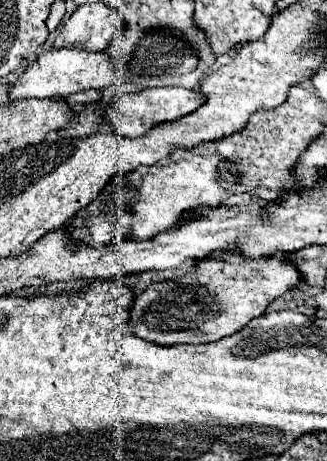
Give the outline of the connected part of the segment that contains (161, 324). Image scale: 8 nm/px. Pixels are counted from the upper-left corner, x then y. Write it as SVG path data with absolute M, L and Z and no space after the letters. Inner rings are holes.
M217 250L211 258L199 260L195 270L187 272L183 278L171 278L157 284L151 284L143 290L133 304L131 310L131 328L137 336L151 344L173 346L173 344L205 344L215 342L223 336L231 336L239 332L249 320L261 316L267 306L293 290L299 284L297 266L285 256L267 256L267 258L245 258L241 254L229 250Z

